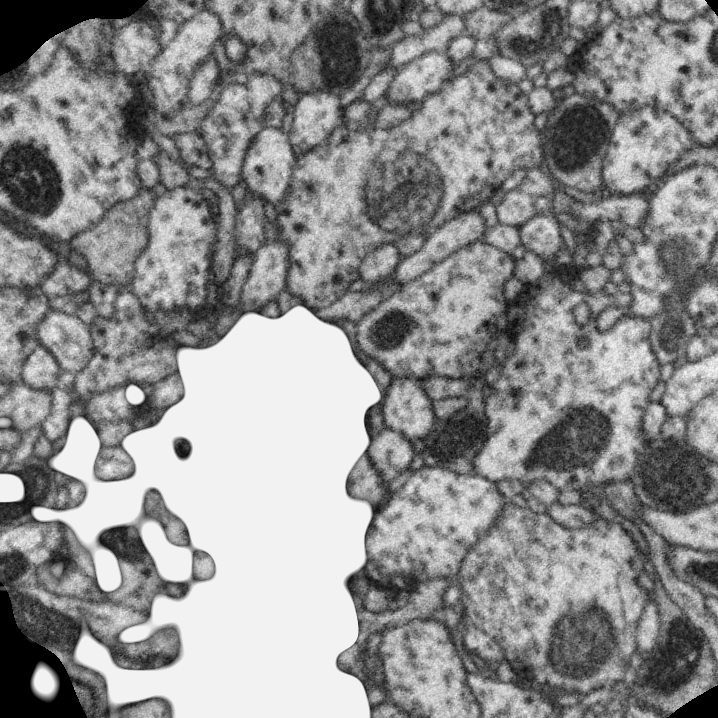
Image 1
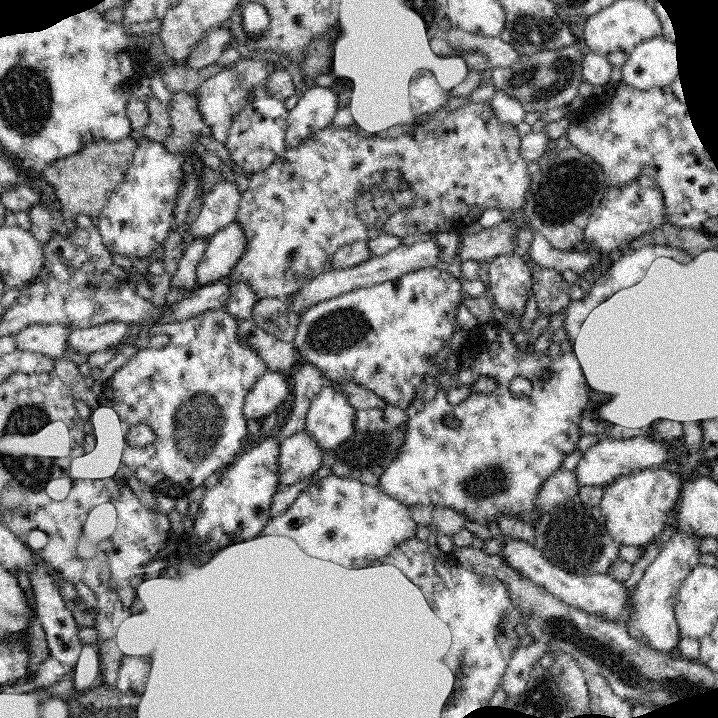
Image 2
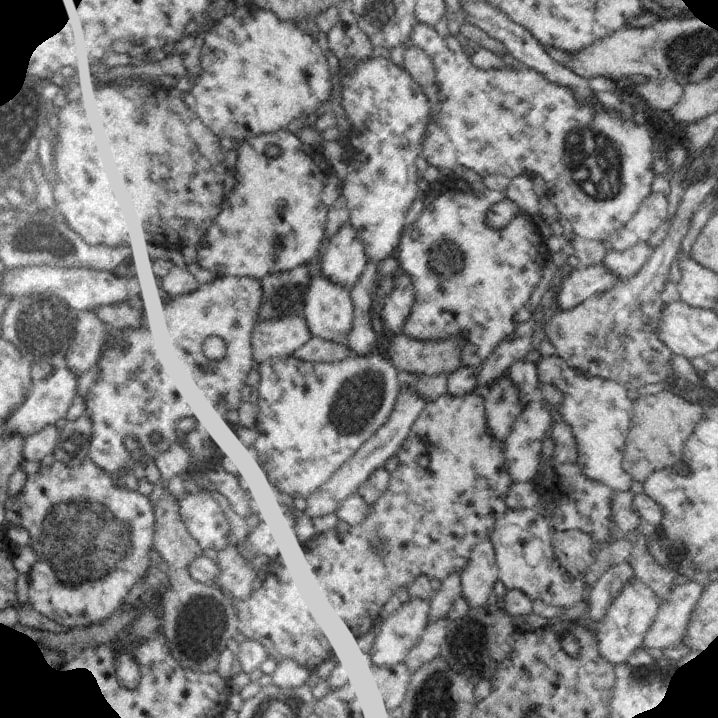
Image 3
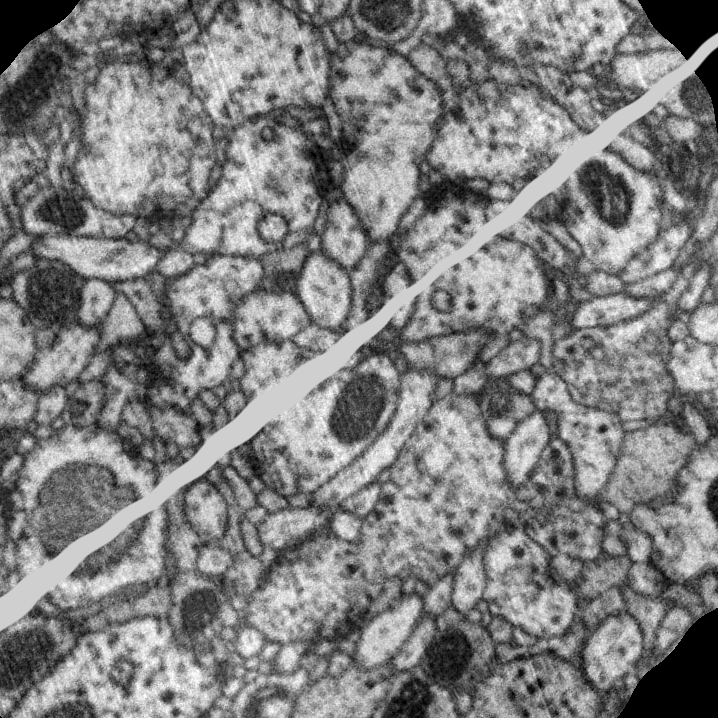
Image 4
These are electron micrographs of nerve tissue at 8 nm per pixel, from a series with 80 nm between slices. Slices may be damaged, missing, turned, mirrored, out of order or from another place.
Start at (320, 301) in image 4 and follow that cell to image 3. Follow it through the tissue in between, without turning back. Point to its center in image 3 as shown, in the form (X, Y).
(329, 311)

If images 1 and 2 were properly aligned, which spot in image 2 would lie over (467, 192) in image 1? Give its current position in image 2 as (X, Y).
(446, 214)

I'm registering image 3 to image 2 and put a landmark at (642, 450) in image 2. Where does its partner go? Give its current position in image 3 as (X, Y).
(15, 437)

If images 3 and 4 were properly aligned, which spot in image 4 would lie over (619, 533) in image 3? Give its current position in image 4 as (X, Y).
(603, 564)

